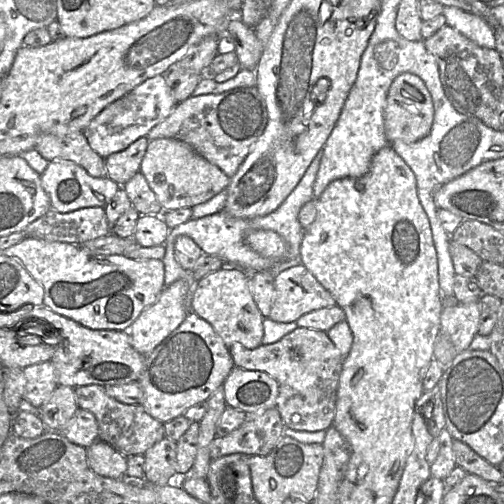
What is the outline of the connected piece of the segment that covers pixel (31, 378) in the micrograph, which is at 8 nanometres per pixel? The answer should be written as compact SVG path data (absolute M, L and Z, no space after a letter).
M51 361L41 362L24 368L23 373L26 378L23 399L40 409L59 386L55 367Z

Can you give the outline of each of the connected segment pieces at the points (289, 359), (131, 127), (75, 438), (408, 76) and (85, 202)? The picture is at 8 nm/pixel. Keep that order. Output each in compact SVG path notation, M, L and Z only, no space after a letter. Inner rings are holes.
M297 327L280 340L254 349L247 349L238 343L228 347L234 365L246 370L263 371L274 378L279 386L276 408L280 413L285 427L297 431L326 431L333 424L336 405L336 393L344 357L321 330Z
M156 75L105 107L90 121L83 133L90 147L105 159L147 136L153 127L172 113L177 104L164 75Z
M79 407L61 433L70 442L84 448L99 440L99 427L95 416Z
M411 73L399 74L389 86L384 107L384 131L388 144L400 140L414 143L426 137L434 119L434 106L424 82Z
M69 160L49 162L40 178L41 185L50 198L51 209L60 213L69 213L87 207L105 208L120 188L120 185L109 177L92 177L83 167Z

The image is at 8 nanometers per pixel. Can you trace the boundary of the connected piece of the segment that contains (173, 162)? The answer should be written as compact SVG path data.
M173 138L149 140L139 172L145 177L164 211L192 208L225 191L230 178L187 143Z

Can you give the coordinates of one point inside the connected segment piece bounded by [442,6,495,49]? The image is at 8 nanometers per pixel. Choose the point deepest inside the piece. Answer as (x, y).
(477, 29)

